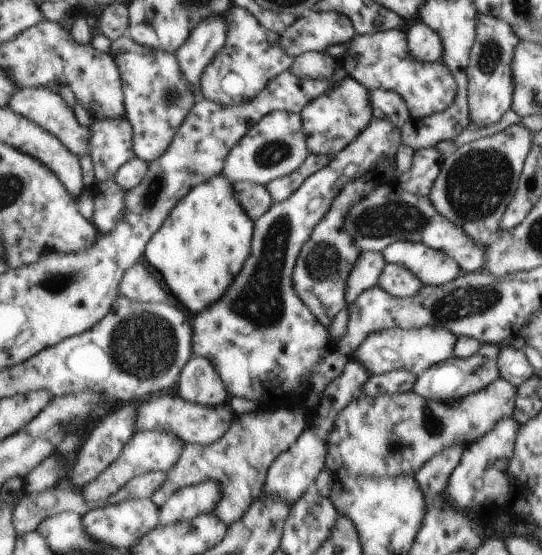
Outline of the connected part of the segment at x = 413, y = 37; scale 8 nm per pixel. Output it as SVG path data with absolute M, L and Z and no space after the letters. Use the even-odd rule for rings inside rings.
M417 19L407 32L410 52L417 61L440 63L443 60L442 37L424 21Z

